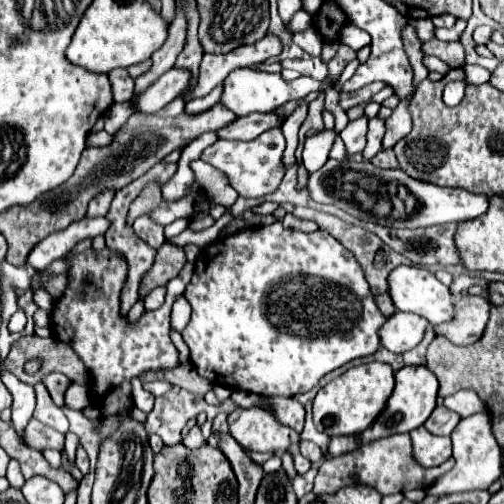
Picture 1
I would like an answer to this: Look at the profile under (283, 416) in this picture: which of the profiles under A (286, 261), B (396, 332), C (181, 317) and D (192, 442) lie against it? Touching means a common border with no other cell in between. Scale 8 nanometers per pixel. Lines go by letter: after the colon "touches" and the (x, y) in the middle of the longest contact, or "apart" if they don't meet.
A: touches (278, 395)
B: apart
C: apart
D: apart

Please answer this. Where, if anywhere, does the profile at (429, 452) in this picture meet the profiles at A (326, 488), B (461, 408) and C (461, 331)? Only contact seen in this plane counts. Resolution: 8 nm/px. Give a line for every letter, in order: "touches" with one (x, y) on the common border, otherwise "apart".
A: touches (416, 459)
B: apart
C: apart

